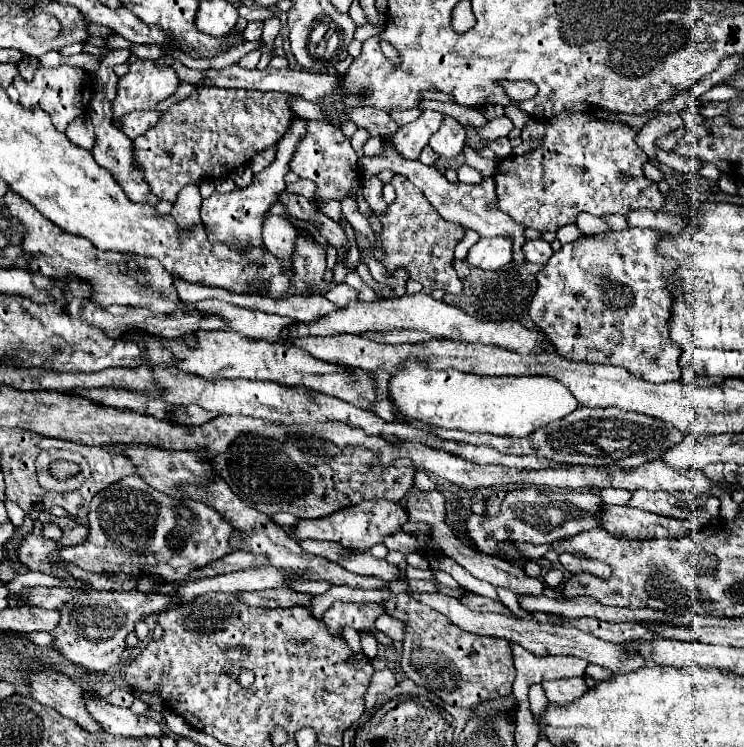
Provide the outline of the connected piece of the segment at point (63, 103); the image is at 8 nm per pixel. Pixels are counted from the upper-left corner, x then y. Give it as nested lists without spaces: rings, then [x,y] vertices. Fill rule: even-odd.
[[[41,66],[33,80],[25,80],[21,76],[15,76],[13,80],[13,86],[17,88],[17,92],[21,94],[19,96],[19,104],[25,106],[25,108],[31,108],[31,106],[37,106],[41,110],[45,110],[49,116],[51,116],[51,122],[53,126],[59,130],[59,132],[65,132],[67,124],[71,120],[77,118],[79,112],[85,112],[91,98],[93,98],[93,88],[91,88],[91,78],[87,80],[87,72],[77,68],[77,66],[57,66],[57,68],[45,68]]]

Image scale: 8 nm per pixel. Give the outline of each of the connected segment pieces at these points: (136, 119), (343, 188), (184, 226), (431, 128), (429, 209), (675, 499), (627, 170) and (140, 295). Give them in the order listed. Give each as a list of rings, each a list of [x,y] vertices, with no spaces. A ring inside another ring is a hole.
[[[157,110],[131,112],[131,114],[127,114],[127,118],[123,118],[123,122],[119,122],[119,128],[133,140],[139,134],[145,134],[151,126],[155,126],[159,116],[161,116],[161,112],[157,112]]]
[[[307,120],[307,134],[299,140],[299,146],[295,148],[295,154],[289,162],[291,172],[295,172],[299,178],[307,178],[317,184],[315,188],[315,208],[319,210],[321,200],[345,200],[347,196],[357,198],[359,192],[359,168],[357,168],[357,154],[353,152],[349,140],[343,136],[341,128],[331,126],[321,120]]]
[[[189,184],[179,192],[177,202],[173,204],[171,216],[175,218],[175,222],[177,222],[177,226],[181,230],[189,230],[189,228],[193,228],[197,224],[203,224],[201,216],[199,216],[201,202],[203,202],[203,198],[201,198],[199,188],[195,184]]]
[[[423,110],[417,120],[411,122],[411,124],[401,126],[401,128],[391,136],[393,148],[395,148],[403,158],[409,158],[409,160],[419,158],[423,146],[427,146],[429,138],[439,130],[443,118],[445,118],[445,116],[439,114],[439,112]]]
[[[395,174],[393,188],[397,192],[397,200],[387,208],[387,214],[379,216],[383,224],[381,234],[385,252],[381,264],[385,264],[389,270],[405,266],[411,274],[411,280],[417,280],[427,290],[443,290],[449,294],[459,294],[463,290],[463,284],[453,268],[453,250],[459,244],[459,240],[463,240],[465,230],[455,226],[453,222],[439,218],[431,202],[427,202],[427,198],[423,198],[423,192],[411,186],[407,178]]]
[[[635,490],[629,506],[661,514],[667,518],[687,518],[697,528],[715,520],[719,514],[719,500],[713,494],[693,494],[693,492],[649,492]]]
[[[563,112],[545,122],[545,144],[523,156],[507,156],[497,164],[497,172],[493,176],[497,208],[507,212],[513,220],[525,224],[527,228],[535,228],[539,232],[557,232],[565,224],[575,224],[579,212],[589,212],[593,216],[609,216],[621,214],[627,216],[631,210],[647,208],[659,212],[665,206],[665,198],[659,192],[653,180],[643,176],[643,164],[647,162],[647,154],[635,142],[637,130],[623,122],[601,122],[587,112]],[[623,174],[631,178],[625,180]]]
[[[11,190],[3,196],[5,206],[11,210],[15,218],[19,218],[27,232],[23,242],[23,254],[31,256],[27,260],[31,270],[37,270],[45,276],[51,276],[55,280],[63,280],[67,274],[77,276],[81,282],[91,284],[91,302],[99,306],[111,306],[111,304],[125,304],[133,308],[145,308],[151,312],[173,312],[179,304],[177,290],[173,288],[171,274],[155,262],[155,258],[135,258],[133,254],[119,254],[119,252],[101,252],[87,242],[87,238],[75,238],[73,234],[63,234],[57,226],[51,226],[43,214],[35,210],[27,200],[23,200],[19,194],[13,194]]]

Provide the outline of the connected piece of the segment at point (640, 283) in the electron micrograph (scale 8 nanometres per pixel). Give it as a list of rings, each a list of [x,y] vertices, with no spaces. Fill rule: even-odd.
[[[627,228],[621,232],[583,236],[561,246],[555,254],[541,238],[525,242],[523,252],[527,262],[543,266],[537,274],[537,292],[531,298],[529,316],[555,346],[557,354],[573,362],[621,366],[629,374],[635,374],[635,378],[649,382],[675,382],[681,378],[677,364],[681,348],[669,338],[669,316],[675,300],[669,286],[677,266],[671,258],[657,254],[657,242],[661,238],[663,232],[657,230]]]

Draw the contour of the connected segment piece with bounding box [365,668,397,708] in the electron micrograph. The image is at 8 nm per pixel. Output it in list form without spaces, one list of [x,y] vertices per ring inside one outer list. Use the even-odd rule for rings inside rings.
[[[385,668],[385,670],[375,672],[373,678],[371,678],[371,682],[369,682],[369,688],[365,692],[365,708],[373,708],[375,700],[377,700],[377,694],[391,690],[395,684],[397,682],[395,682],[395,676],[393,676],[391,670]]]

